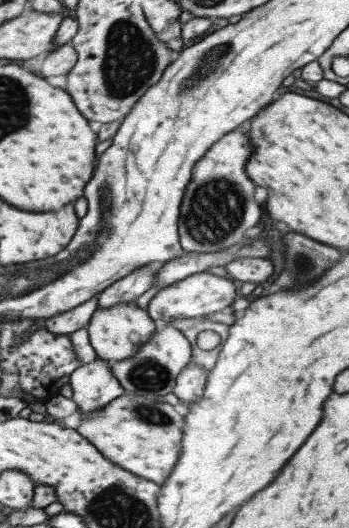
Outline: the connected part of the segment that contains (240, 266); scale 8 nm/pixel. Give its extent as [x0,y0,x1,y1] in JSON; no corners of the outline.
[224,258,272,285]

